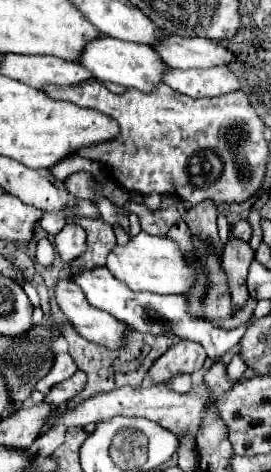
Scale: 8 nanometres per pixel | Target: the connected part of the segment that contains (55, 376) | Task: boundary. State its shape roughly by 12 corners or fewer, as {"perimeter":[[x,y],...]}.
{"perimeter":[[57,352],[49,374],[35,388],[47,394],[51,386],[71,376],[77,366],[67,352]]}

